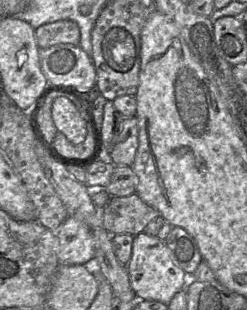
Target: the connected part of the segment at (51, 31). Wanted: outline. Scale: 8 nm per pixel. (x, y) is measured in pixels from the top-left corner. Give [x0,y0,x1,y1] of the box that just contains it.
[35,20,80,48]

